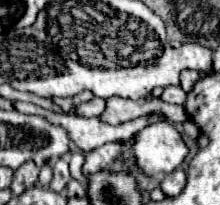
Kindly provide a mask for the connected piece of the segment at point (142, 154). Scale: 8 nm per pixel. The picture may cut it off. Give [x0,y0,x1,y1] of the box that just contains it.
[134,122,188,176]

